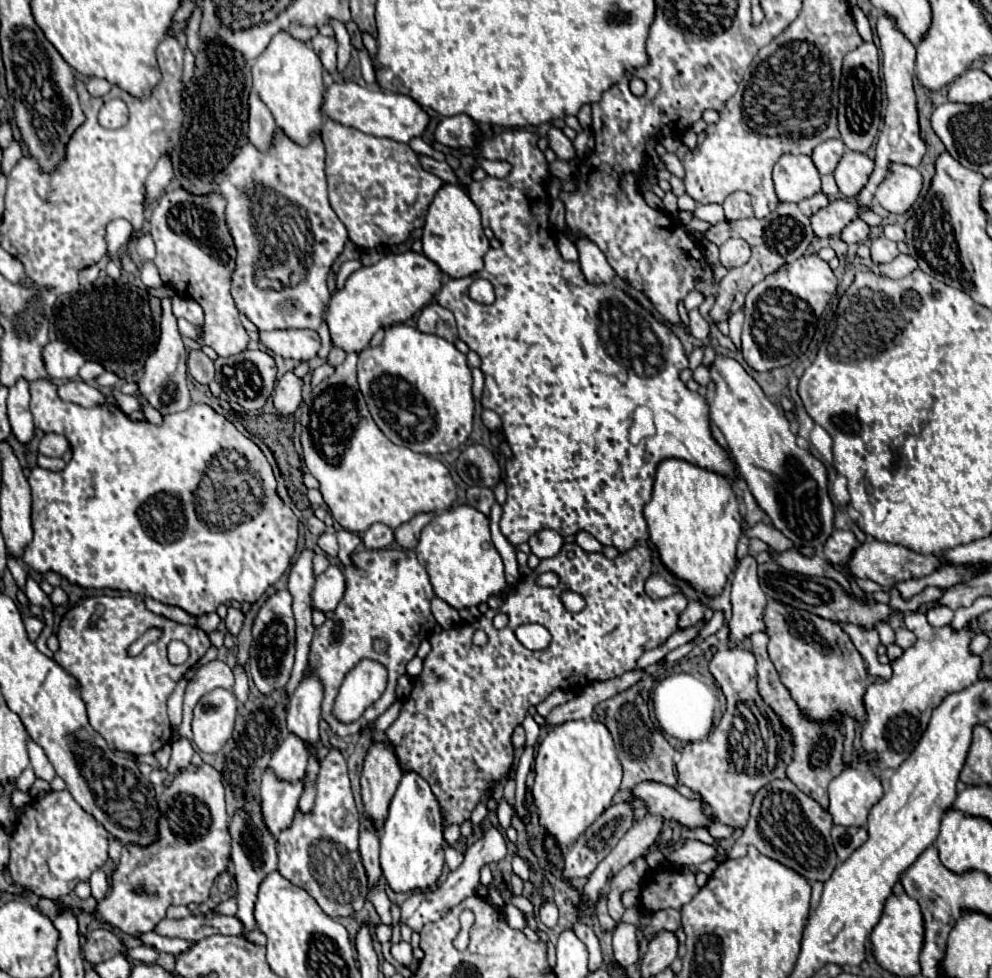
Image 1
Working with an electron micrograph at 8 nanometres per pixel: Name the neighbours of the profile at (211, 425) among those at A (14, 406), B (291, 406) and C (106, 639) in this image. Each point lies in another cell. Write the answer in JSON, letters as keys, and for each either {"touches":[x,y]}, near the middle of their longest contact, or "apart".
{"A":{"touches":[29,407]},"B":"apart","C":{"touches":[135,595]}}

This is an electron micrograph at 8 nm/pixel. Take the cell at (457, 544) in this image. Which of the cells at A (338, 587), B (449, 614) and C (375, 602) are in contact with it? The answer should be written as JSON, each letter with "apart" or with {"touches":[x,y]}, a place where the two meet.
{"A":"apart","B":{"touches":[447,604]},"C":{"touches":[426,572]}}

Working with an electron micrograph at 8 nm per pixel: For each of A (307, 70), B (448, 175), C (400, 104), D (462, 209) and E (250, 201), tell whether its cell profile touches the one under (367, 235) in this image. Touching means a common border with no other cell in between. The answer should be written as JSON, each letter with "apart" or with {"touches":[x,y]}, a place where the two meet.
{"A":{"touches":[322,125]},"B":{"touches":[428,170]},"C":{"touches":[366,132]},"D":{"touches":[429,204]},"E":{"touches":[327,188]}}

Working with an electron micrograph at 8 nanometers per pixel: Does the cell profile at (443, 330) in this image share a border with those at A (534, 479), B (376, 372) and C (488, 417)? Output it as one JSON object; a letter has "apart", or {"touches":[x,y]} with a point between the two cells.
{"A":{"touches":[452,314]},"B":{"touches":[433,334]},"C":"apart"}

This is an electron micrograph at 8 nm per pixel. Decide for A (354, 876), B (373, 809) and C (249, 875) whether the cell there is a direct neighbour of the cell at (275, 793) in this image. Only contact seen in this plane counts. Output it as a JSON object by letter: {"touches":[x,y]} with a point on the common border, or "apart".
{"A":{"touches":[290,825]},"B":"apart","C":{"touches":[263,818]}}

